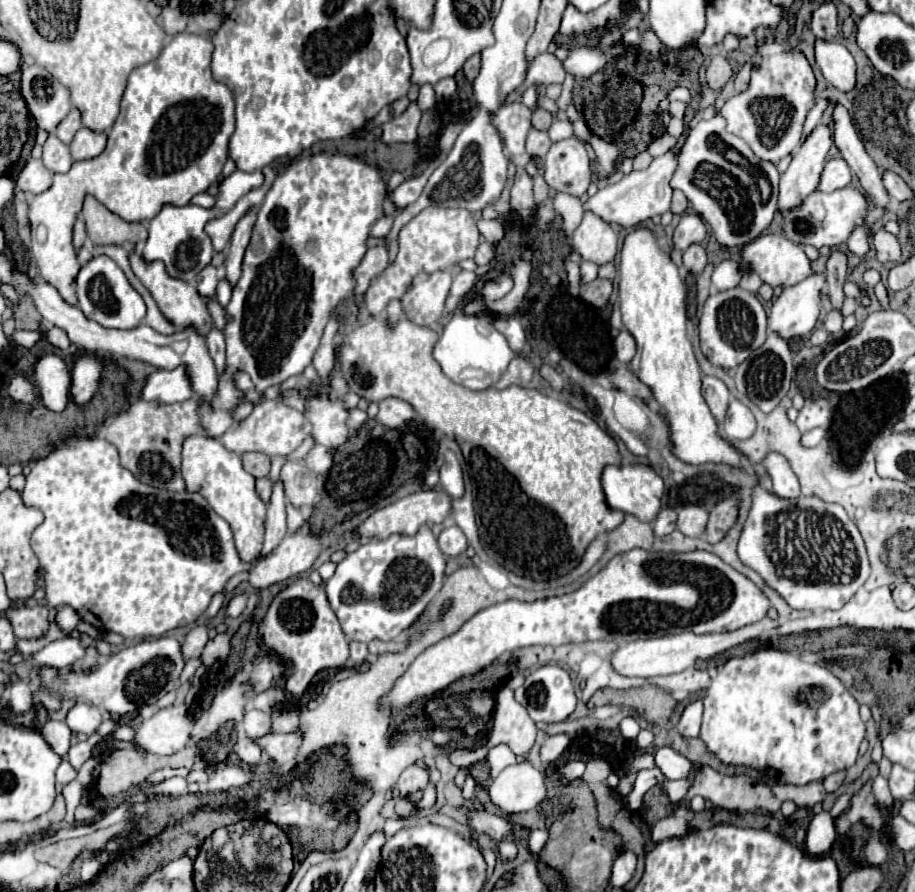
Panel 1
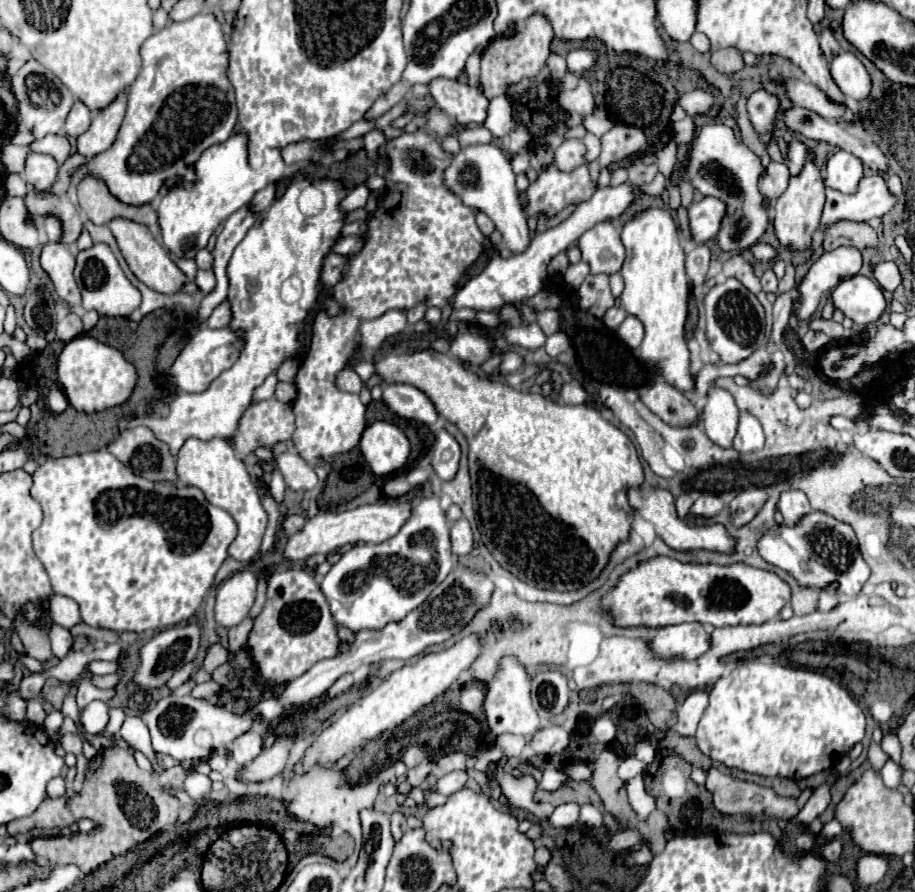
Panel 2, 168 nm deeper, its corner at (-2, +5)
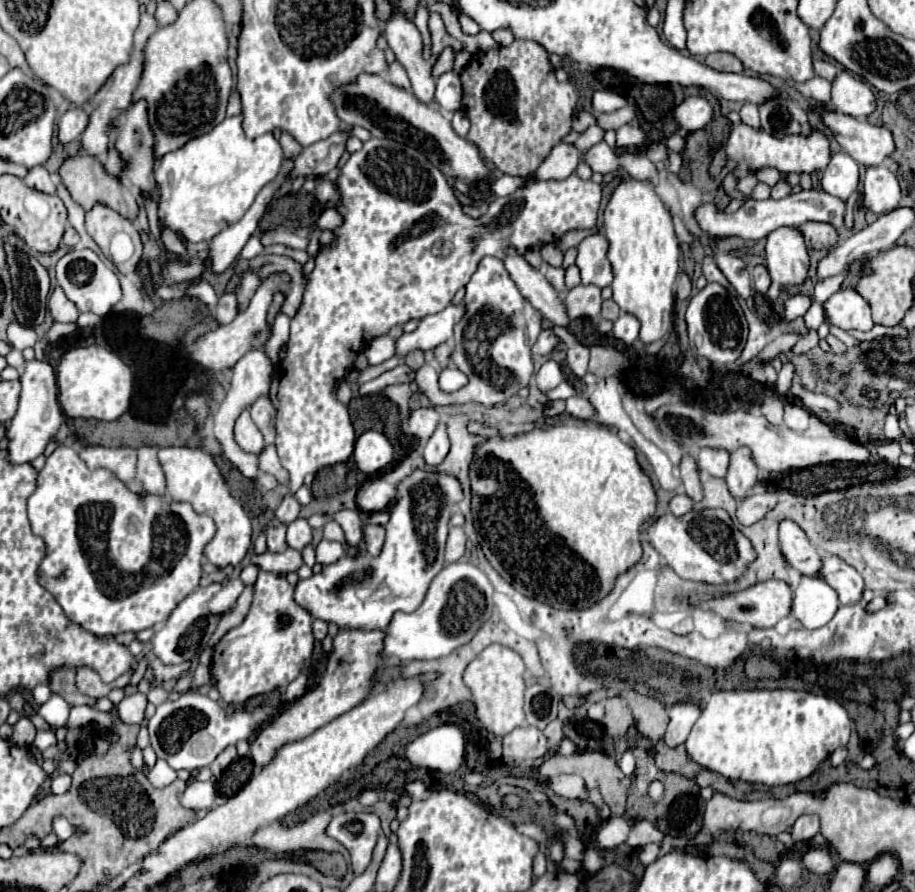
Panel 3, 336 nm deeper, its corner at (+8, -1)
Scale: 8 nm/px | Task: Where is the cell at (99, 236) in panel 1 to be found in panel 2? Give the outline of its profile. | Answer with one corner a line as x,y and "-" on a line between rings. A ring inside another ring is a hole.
88,173
78,183
78,203
82,207
84,217
96,225
106,225
114,217
124,217
124,219
146,225
154,235
158,235
156,209
150,203
146,203
144,207
132,207
132,205
120,203
108,191
102,179
96,179

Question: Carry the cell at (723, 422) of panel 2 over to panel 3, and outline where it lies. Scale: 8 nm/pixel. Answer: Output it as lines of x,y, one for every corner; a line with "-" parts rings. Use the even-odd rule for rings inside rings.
704,447
698,453
698,467
700,471
708,473
710,477
724,477
726,475
726,465
728,465
730,453
726,449
714,449
714,447

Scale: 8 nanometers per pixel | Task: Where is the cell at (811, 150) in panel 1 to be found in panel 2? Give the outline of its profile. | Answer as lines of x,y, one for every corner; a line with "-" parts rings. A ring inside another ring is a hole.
806,161
802,173
796,177
790,177
788,189
784,191
784,195
778,197
778,201
774,205
774,211
776,211
774,231
776,231
780,245
786,251
804,251
810,247
812,235
820,227
822,207
824,207
824,183
822,183
820,169
816,163

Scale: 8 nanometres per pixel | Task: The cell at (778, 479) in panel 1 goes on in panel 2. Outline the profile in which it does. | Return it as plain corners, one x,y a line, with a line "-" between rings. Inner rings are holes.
786,491
786,493
782,493
778,509
780,509
780,513
784,517
784,523
788,527
794,527
796,523
800,523
800,519
804,515
808,515
808,511
812,511
810,503
808,503
808,497
802,491

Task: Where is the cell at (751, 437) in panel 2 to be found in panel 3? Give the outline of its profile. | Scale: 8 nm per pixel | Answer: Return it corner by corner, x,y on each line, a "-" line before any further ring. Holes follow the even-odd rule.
738,447
730,455
730,465
726,473
726,483
730,493
740,501
758,481
758,465
752,459
748,447

